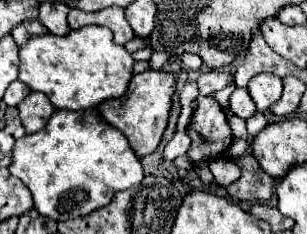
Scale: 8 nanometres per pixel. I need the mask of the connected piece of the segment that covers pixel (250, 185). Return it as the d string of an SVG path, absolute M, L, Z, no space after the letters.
M244 154L242 158L236 158L236 164L242 168L242 176L226 188L228 194L234 200L266 202L272 196L274 178L262 172L258 160L252 154Z

